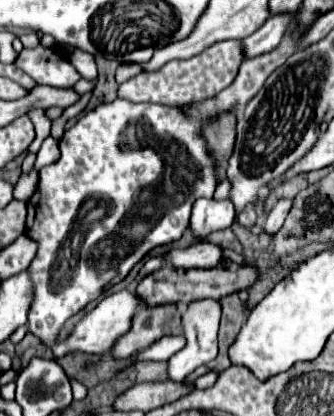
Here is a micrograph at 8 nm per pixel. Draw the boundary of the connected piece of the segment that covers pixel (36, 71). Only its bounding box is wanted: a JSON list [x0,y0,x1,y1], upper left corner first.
[16,45,82,87]

